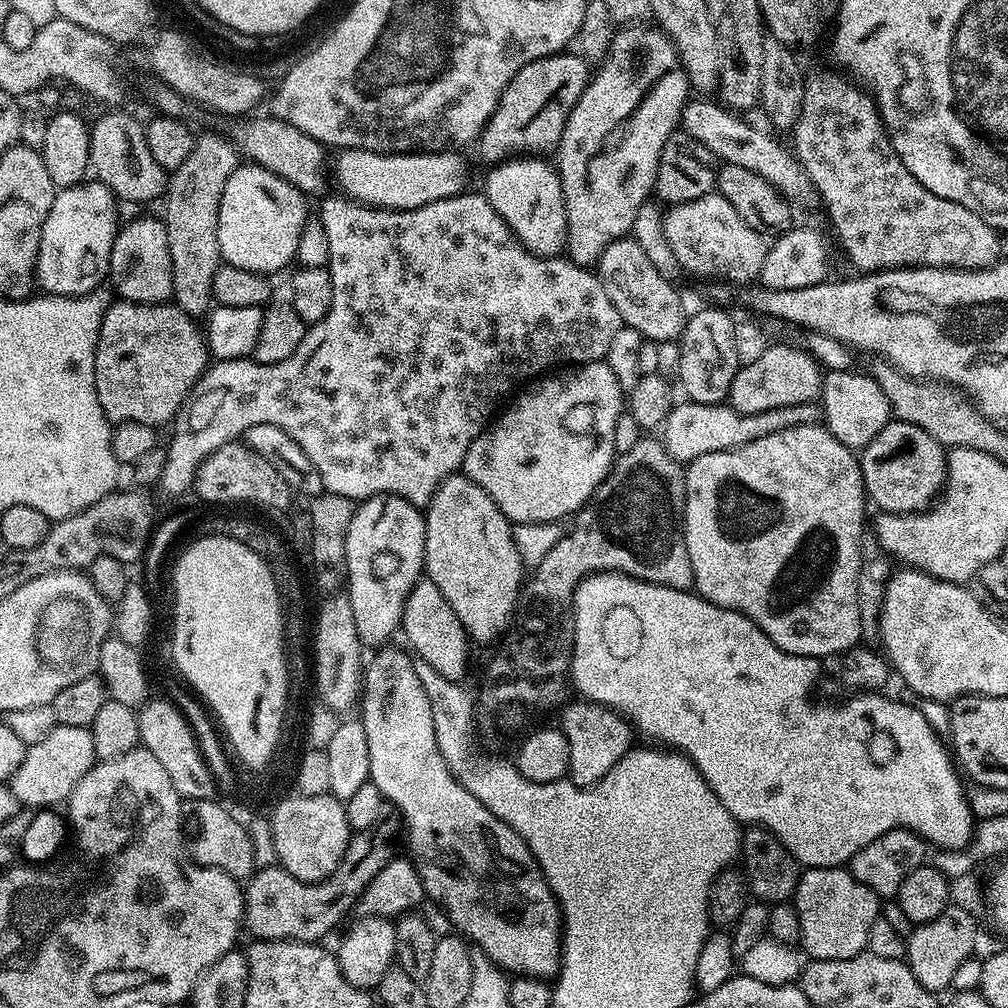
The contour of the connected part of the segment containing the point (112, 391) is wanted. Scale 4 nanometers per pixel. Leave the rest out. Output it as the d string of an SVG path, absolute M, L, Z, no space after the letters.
M117 299L108 305L98 334L94 358L98 402L113 425L128 422L167 425L175 420L209 363L208 342L201 325L175 303L134 304Z

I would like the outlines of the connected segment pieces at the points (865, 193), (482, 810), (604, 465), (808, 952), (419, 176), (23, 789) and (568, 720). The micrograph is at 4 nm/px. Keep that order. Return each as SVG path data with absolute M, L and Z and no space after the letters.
M840 75L807 77L802 114L790 139L794 155L806 170L817 197L824 199L828 220L849 262L857 268L855 271L867 274L885 272L887 268L988 268L997 263L1002 256L1001 233L978 214L966 210L966 206L930 194L898 158L875 99L859 83Z
M385 646L379 649L373 655L376 657L369 664L367 661L366 667L363 669L362 699L358 704L358 709L360 708L358 719L364 724L366 743L370 746L370 778L374 782L374 786L378 786L378 790L382 790L385 801L391 807L393 804L401 812L399 815L402 817L402 824L406 832L408 828L408 849L406 852L422 878L425 897L429 901L433 900L448 915L449 922L457 928L453 929L461 937L467 938L479 951L486 953L505 973L516 976L536 976L539 980L551 981L560 970L560 953L562 951L560 904L550 890L534 854L530 854L523 838L509 824L494 818L494 814L490 814L490 810L486 810L486 806L482 806L482 802L478 802L478 798L474 798L474 794L470 794L470 790L466 790L466 786L462 786L446 766L446 762L438 750L438 738L434 738L434 714L430 714L430 698L426 698L426 690L422 690L422 682L418 678L418 674L414 674L412 669L413 657L403 647L401 647L402 649L392 647Z
M593 362L590 364L572 366L567 370L556 370L551 374L545 375L543 378L537 379L535 382L529 383L511 403L512 402L513 404L510 405L508 409L505 407L503 411L499 413L499 416L501 415L500 421L498 421L498 416L495 423L485 428L478 438L474 438L470 450L466 450L466 458L464 459L462 469L463 475L471 478L478 486L482 486L482 490L486 490L486 494L490 494L490 498L494 498L494 502L502 510L502 514L507 520L511 520L513 525L529 524L530 522L554 522L555 520L564 522L569 518L575 517L576 513L579 512L580 509L587 504L591 496L594 495L596 487L608 477L608 472L611 470L618 455L614 450L614 426L618 423L620 413L625 411L626 393L624 389L621 388L618 378L614 378L614 370L606 362Z
M847 867L838 868L804 868L800 874L800 880L796 884L794 903L798 910L798 922L800 923L800 942L805 957L814 960L841 960L842 958L854 958L858 953L865 951L870 938L870 926L881 919L882 900L874 894L858 878L854 878Z
M345 148L336 160L336 184L349 200L368 204L371 208L393 208L394 210L414 210L442 198L459 196L469 187L468 164L459 156L459 151L443 152L367 152L361 148Z
M57 724L44 741L25 747L22 766L14 770L10 781L14 798L18 798L20 804L25 809L30 808L29 810L51 809L53 806L63 805L74 786L78 786L80 779L97 760L91 728Z
M583 698L577 701L577 704L565 703L559 709L558 727L566 734L566 742L570 742L568 771L572 783L579 788L589 788L591 784L597 784L630 751L634 744L634 729L613 708L593 704Z

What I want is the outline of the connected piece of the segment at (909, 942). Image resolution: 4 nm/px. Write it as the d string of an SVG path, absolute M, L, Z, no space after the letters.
M950 906L942 910L938 918L930 918L930 922L915 925L912 933L906 937L907 966L926 990L937 994L949 991L959 966L974 956L976 920L972 916L973 913L967 908Z

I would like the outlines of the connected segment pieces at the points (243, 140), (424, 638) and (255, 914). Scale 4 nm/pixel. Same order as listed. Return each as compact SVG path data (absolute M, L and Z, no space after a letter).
M275 115L260 116L257 120L240 118L235 121L230 139L236 146L245 161L260 165L261 168L278 174L290 186L294 186L299 192L311 194L311 192L325 191L324 188L324 152L325 145L319 144L310 134L302 134L298 126L290 126L285 120Z
M422 578L410 590L404 603L402 636L408 639L407 647L419 659L430 662L430 666L434 666L434 670L438 670L438 674L442 674L442 678L457 682L465 679L463 676L468 672L470 641L468 635L464 633L462 622L458 622L458 614L454 614L454 610L450 610L450 602L446 602L446 598L442 598L442 590L438 590L438 586L434 586L434 582Z
M382 818L373 828L355 833L349 839L342 862L324 880L299 880L285 868L261 867L244 888L243 927L247 931L249 928L258 940L301 940L307 944L323 941L323 936L334 931L336 923L355 909L366 886L370 886L370 878L392 859L392 839L396 831L401 831L402 824L399 819L388 819Z

